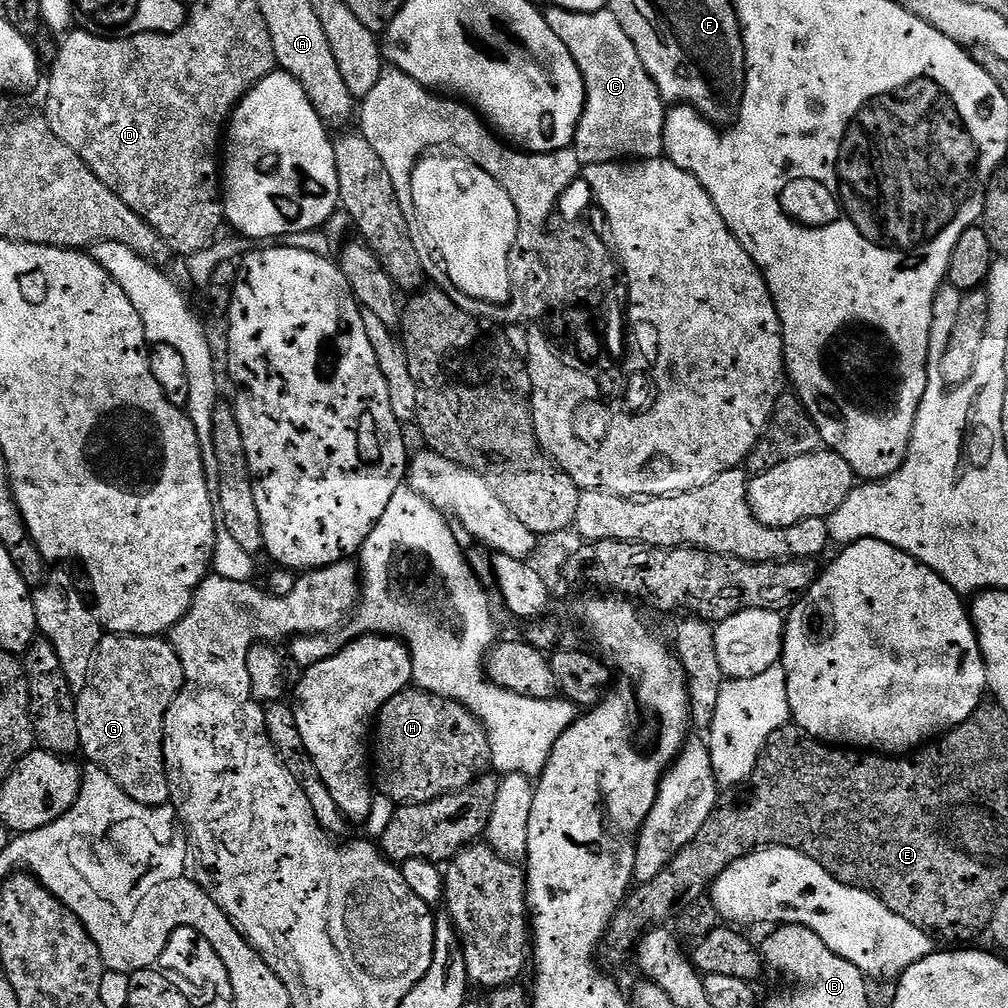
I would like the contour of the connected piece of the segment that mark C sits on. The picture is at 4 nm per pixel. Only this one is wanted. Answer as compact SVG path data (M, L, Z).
M549 7L544 17L550 30L562 38L562 46L570 50L570 58L574 58L584 79L584 109L574 141L574 151L581 165L663 157L666 105L618 18L614 18L611 10L571 12L554 7Z

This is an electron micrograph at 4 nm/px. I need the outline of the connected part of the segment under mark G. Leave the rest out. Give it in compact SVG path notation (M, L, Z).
M104 634L96 648L86 686L79 689L76 696L80 752L88 755L89 765L106 770L125 794L142 806L159 808L169 803L168 771L164 765L164 719L183 685L182 662L167 639Z

